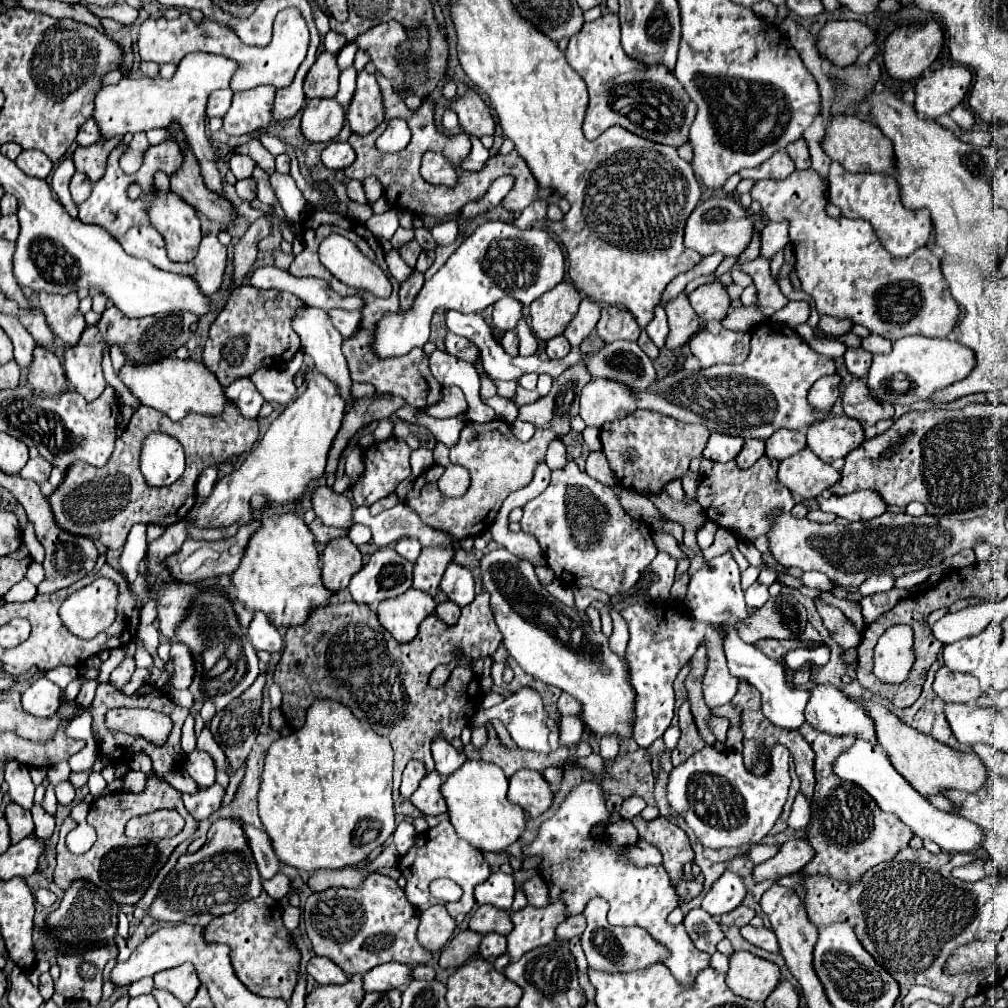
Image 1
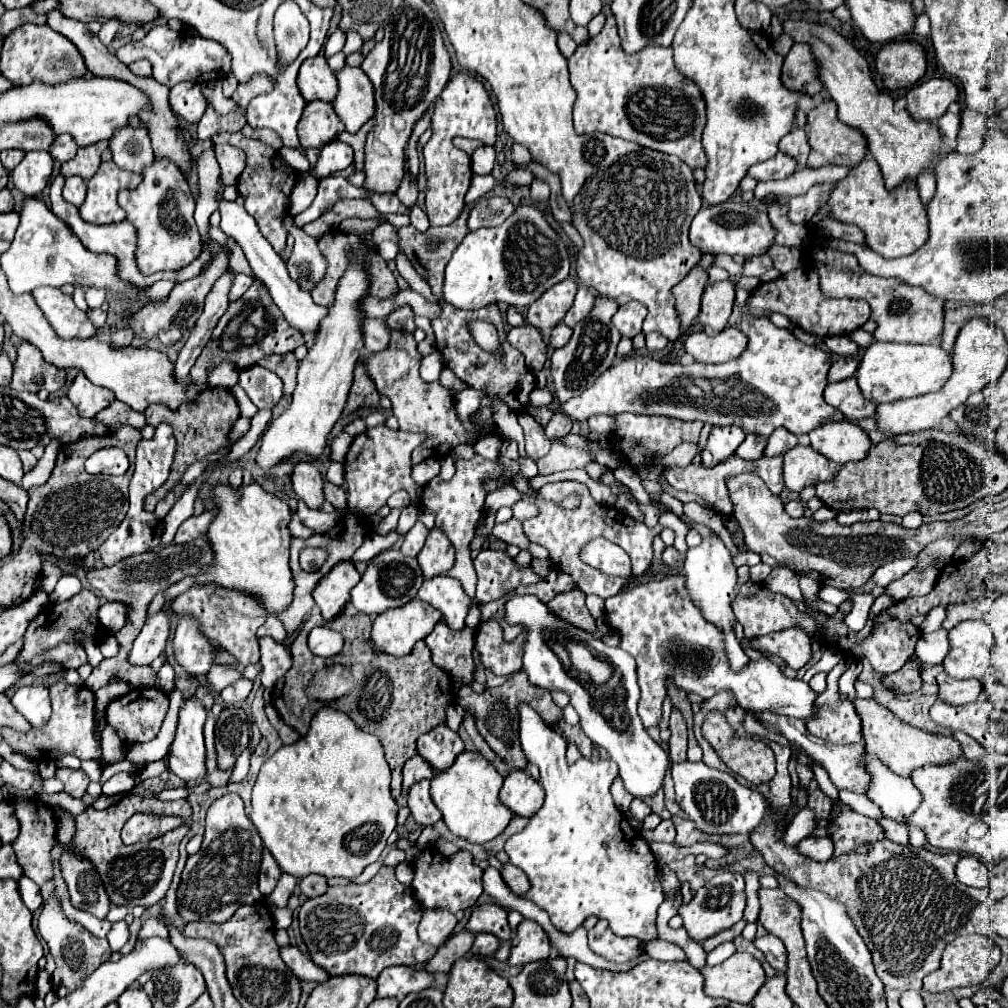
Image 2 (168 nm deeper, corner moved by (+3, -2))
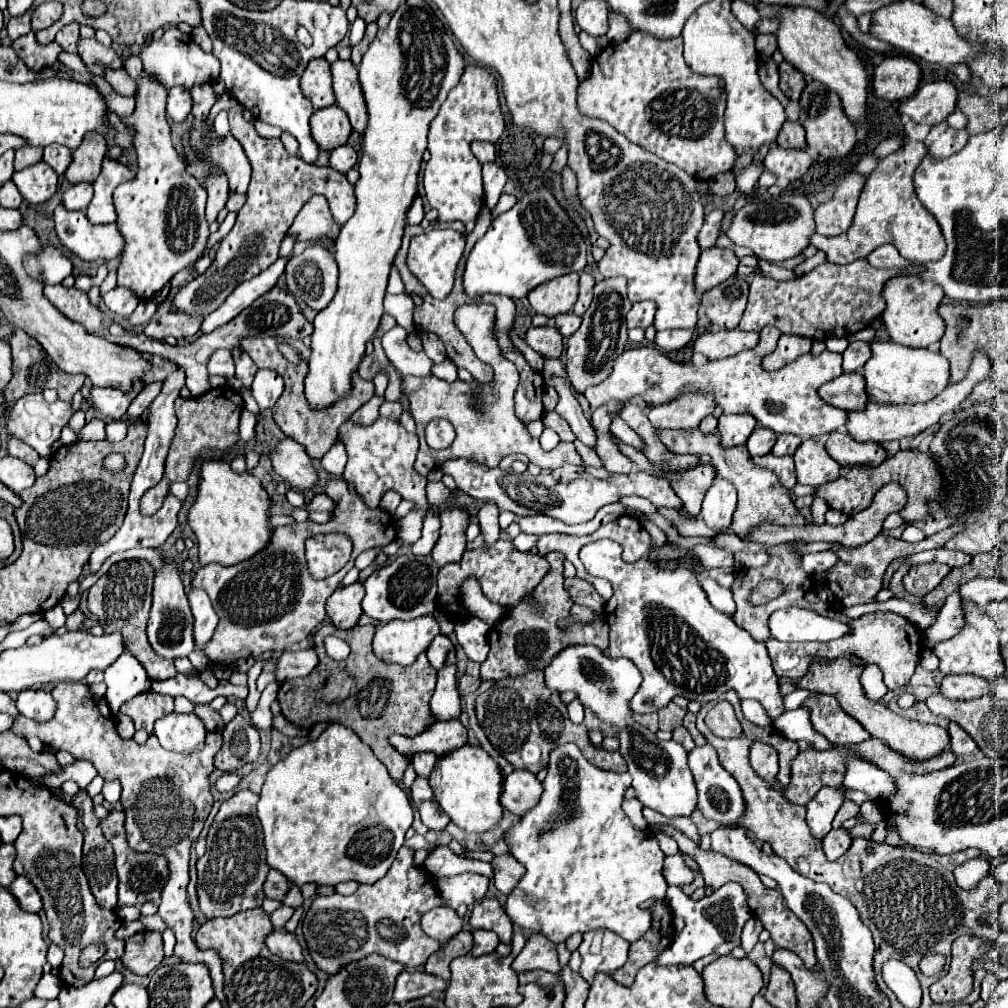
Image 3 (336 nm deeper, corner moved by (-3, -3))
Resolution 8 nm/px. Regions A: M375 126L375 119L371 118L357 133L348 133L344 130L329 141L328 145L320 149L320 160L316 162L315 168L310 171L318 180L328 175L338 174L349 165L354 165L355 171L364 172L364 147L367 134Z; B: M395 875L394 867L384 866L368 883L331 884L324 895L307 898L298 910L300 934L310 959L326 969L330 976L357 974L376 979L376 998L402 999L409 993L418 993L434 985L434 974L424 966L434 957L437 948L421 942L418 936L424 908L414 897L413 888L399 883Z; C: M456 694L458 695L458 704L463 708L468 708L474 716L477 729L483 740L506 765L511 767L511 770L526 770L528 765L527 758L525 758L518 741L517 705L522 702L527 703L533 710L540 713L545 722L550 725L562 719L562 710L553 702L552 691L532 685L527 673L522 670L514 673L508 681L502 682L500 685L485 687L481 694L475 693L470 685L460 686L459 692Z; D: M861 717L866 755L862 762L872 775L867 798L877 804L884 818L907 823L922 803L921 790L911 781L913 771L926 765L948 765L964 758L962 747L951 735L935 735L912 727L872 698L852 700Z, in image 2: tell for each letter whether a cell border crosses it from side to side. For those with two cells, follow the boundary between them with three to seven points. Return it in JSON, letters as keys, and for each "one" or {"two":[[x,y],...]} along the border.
{"A":{"two":[[336,139],[345,142],[352,149],[353,162]]},"B":{"two":[[423,966],[387,966],[376,978]]},"C":"one","D":{"two":[[866,754],[877,758],[899,776],[909,778]]}}

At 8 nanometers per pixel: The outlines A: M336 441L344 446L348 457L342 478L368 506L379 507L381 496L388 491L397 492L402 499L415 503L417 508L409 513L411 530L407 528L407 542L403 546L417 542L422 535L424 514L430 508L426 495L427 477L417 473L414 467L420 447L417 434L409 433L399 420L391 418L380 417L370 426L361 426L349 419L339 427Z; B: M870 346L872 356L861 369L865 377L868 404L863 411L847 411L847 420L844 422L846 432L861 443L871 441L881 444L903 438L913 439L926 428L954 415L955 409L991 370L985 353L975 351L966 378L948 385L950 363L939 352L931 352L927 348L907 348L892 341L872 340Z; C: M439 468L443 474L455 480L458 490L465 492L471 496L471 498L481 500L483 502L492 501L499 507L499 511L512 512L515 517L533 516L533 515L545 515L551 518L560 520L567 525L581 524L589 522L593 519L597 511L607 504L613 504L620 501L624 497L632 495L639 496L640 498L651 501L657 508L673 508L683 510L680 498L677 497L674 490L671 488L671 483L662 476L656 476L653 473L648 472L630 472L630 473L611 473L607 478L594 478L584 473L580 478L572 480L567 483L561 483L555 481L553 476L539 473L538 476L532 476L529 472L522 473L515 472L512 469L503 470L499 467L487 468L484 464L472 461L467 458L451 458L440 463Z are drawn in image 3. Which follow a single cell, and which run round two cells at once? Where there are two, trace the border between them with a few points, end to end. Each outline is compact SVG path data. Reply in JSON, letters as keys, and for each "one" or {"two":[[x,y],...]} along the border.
{"A":"one","B":{"two":[[947,384],[935,397],[921,403],[878,404],[874,400],[869,401]]},"C":"one"}

